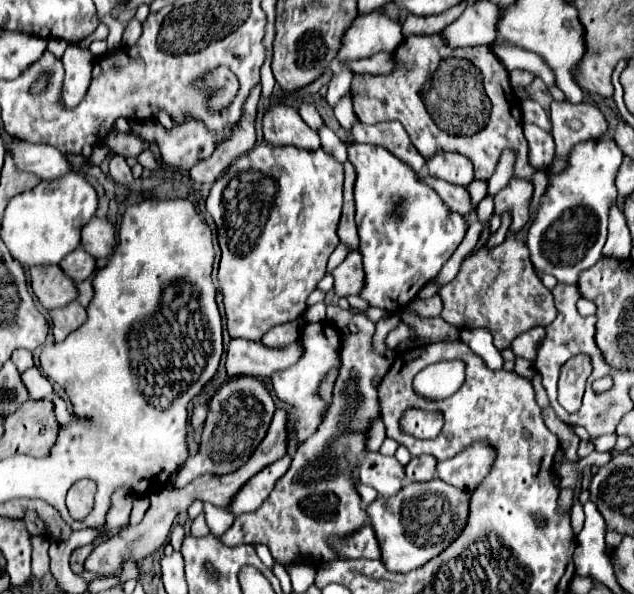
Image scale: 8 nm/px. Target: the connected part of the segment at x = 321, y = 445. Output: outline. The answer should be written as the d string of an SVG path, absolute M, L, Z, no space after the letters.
M339 306L337 314L345 314L341 322L355 322L359 332L349 334L343 342L343 364L333 388L333 402L325 412L321 428L297 448L291 468L277 480L267 500L255 512L235 518L233 526L219 538L221 544L241 546L261 542L281 564L311 558L313 566L323 566L339 558L329 546L329 538L347 538L367 524L367 512L361 508L361 498L355 492L355 472L359 458L367 452L367 432L379 418L379 394L373 380L383 378L391 362L371 352L375 324L365 314L349 312Z

